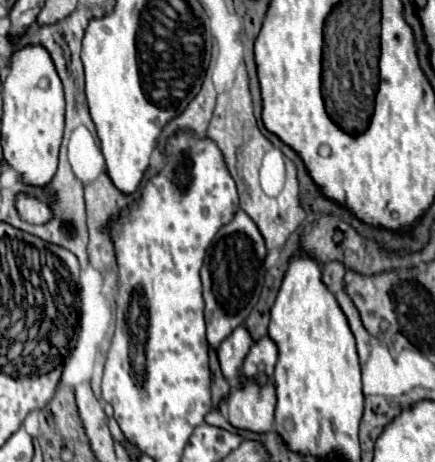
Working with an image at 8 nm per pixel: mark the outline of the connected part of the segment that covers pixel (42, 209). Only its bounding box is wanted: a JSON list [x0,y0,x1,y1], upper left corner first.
[16,194,52,224]

